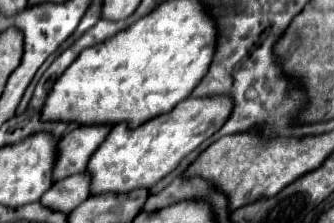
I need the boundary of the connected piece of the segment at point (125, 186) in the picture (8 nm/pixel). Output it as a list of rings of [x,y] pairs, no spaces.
[[[187,97],[177,103],[169,113],[163,113],[137,129],[129,129],[125,123],[115,125],[105,143],[91,155],[87,169],[91,171],[91,195],[97,193],[129,193],[133,189],[153,187],[165,175],[169,175],[179,161],[209,139],[227,121],[231,113],[231,99],[211,97],[195,99]]]

